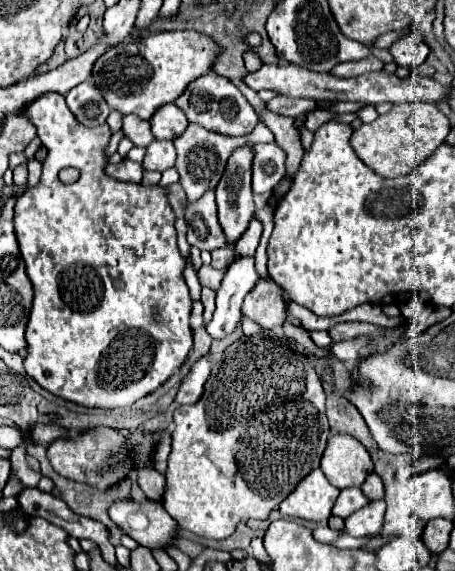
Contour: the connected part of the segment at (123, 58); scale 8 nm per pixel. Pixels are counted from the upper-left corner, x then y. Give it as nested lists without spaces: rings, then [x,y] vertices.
[[[198,30],[156,32],[110,48],[96,62],[92,78],[110,108],[150,120],[160,106],[174,102],[194,78],[212,70],[220,52],[222,48]]]

